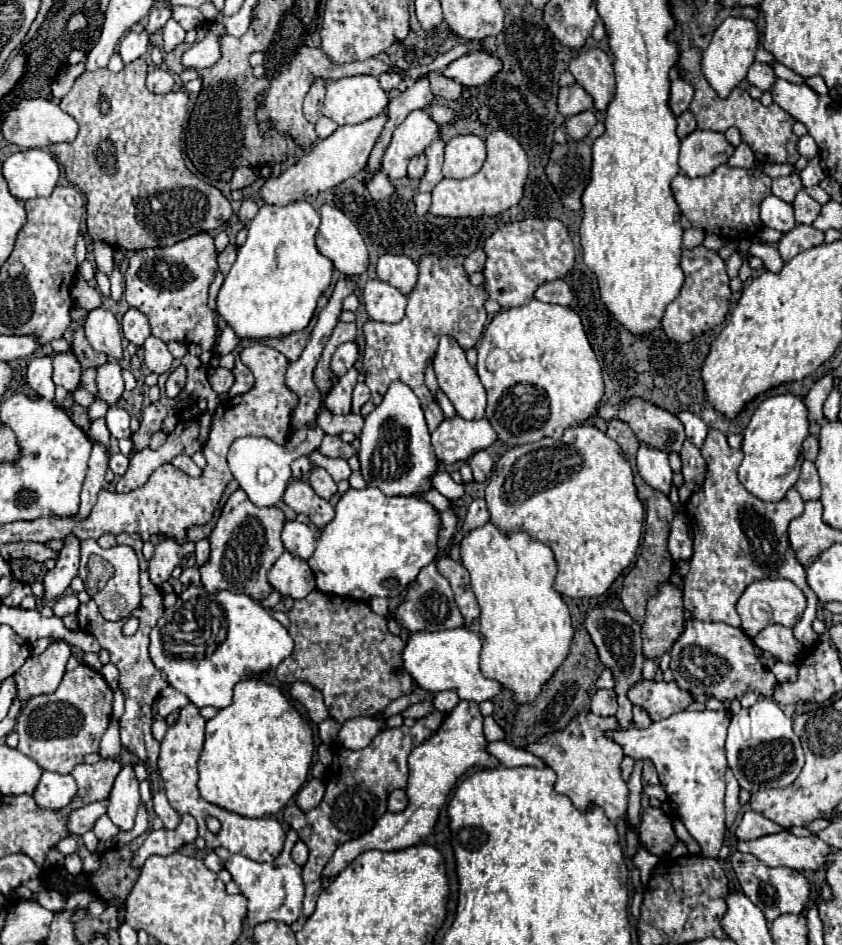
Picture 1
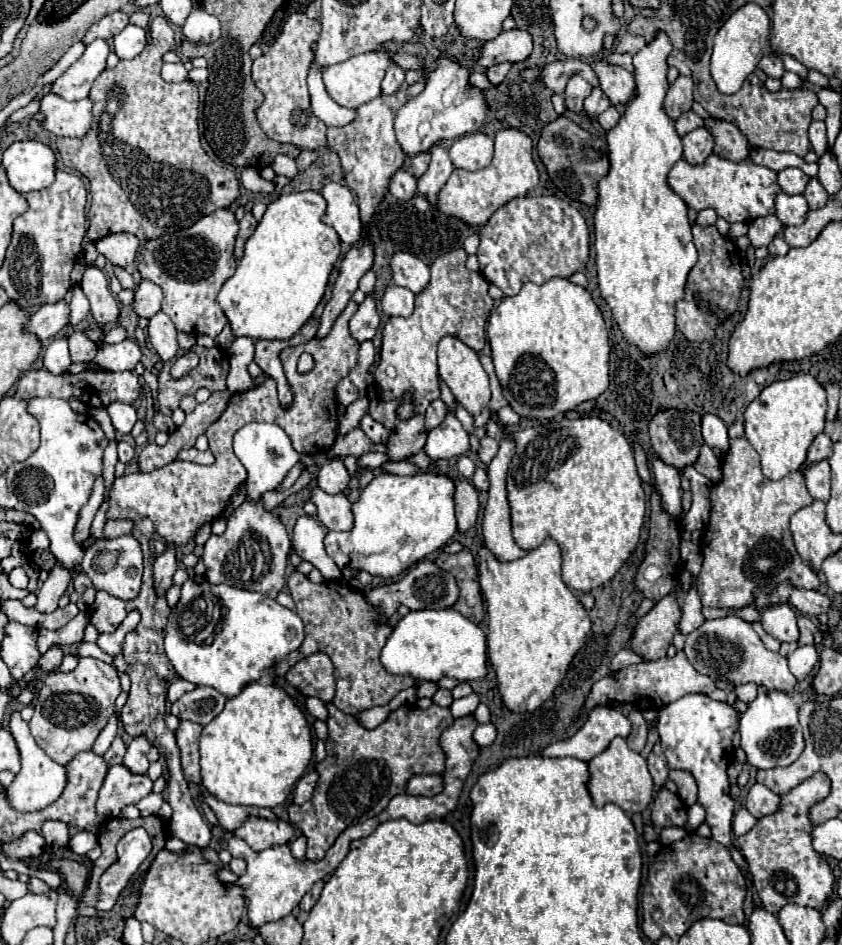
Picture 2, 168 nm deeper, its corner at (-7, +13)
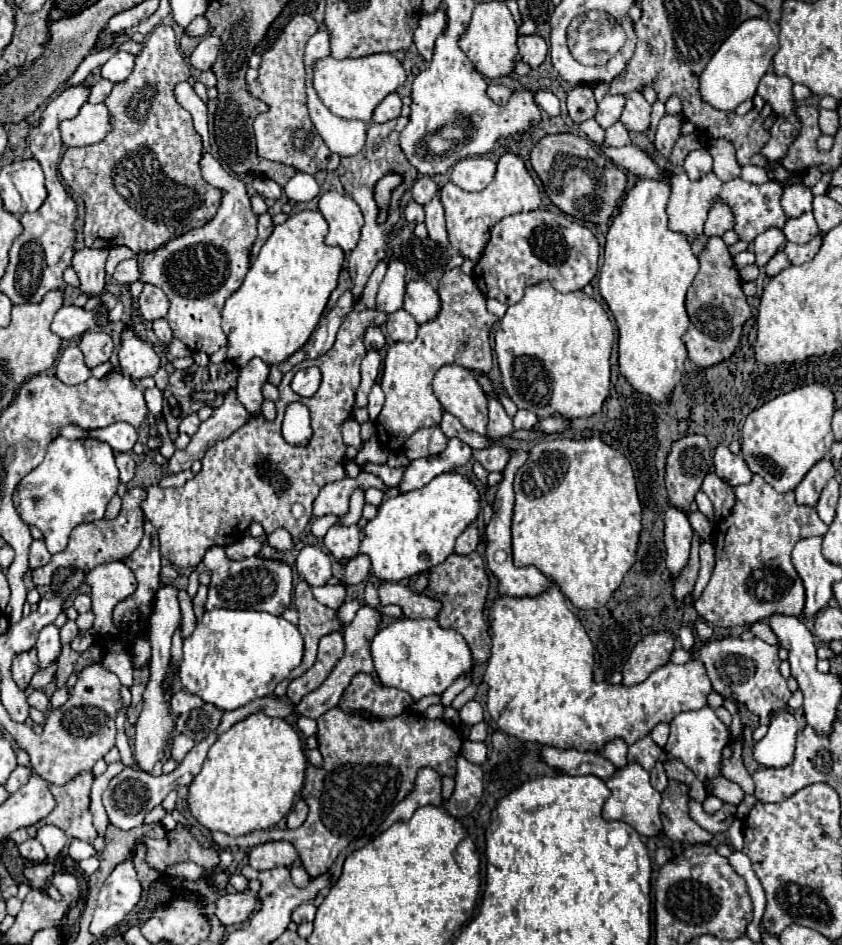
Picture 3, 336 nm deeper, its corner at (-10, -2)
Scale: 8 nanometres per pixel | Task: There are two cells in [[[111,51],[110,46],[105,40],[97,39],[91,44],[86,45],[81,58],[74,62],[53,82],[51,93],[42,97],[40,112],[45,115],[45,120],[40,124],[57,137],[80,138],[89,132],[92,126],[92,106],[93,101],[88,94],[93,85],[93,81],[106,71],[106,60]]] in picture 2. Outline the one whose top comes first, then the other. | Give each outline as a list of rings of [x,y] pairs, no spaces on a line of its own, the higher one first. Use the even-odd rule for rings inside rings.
[[[97,39],[86,45],[81,58],[74,62],[53,82],[51,93],[68,101],[88,97],[93,81],[106,71],[106,60],[111,51],[105,40]]]
[[[55,94],[42,97],[40,112],[45,120],[40,124],[57,137],[80,138],[89,132],[92,126],[93,101],[89,97],[68,101]]]

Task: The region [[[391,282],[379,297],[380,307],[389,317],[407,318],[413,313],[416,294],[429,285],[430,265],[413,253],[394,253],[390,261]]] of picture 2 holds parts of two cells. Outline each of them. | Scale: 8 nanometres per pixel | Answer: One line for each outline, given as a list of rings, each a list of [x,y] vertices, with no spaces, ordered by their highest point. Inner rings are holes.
[[[394,253],[390,261],[391,282],[396,286],[408,288],[413,294],[421,293],[429,285],[430,265],[414,256],[413,253]]]
[[[390,282],[379,297],[379,304],[387,316],[407,318],[413,313],[415,297],[408,288]]]

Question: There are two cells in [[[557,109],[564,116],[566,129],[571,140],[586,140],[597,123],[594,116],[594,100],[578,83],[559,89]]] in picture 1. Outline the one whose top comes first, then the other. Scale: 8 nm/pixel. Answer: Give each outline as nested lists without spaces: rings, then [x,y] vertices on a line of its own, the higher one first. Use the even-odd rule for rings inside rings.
[[[578,83],[559,89],[557,109],[564,118],[595,109],[594,100]]]
[[[593,110],[583,111],[582,113],[578,113],[578,115],[565,118],[565,133],[568,133],[573,141],[586,140],[591,129],[597,123],[596,119]]]

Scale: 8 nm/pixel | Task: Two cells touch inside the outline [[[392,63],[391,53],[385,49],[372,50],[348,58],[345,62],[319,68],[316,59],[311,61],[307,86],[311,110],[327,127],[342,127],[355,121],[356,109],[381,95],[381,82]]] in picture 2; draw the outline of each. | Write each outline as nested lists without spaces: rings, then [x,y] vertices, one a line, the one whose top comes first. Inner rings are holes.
[[[385,49],[372,50],[348,58],[322,69],[322,79],[327,92],[337,104],[345,108],[357,109],[381,95],[381,82],[392,63],[391,53]]]
[[[316,59],[310,64],[307,86],[313,115],[324,122],[325,126],[342,127],[355,121],[356,109],[345,108],[329,96],[322,79],[322,68],[316,64]]]

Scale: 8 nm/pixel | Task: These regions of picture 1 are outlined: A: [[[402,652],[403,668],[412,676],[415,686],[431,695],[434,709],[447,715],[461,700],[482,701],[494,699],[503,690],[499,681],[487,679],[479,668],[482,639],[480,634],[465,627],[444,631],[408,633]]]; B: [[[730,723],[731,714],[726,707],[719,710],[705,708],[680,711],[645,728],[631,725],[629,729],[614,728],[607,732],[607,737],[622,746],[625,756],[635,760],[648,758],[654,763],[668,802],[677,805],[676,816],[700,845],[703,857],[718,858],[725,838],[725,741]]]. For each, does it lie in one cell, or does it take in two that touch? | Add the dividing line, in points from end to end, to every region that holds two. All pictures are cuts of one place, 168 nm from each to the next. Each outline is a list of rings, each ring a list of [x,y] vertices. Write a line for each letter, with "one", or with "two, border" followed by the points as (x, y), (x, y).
A: two, border (431, 695), (439, 690), (453, 690), (460, 700)
B: one

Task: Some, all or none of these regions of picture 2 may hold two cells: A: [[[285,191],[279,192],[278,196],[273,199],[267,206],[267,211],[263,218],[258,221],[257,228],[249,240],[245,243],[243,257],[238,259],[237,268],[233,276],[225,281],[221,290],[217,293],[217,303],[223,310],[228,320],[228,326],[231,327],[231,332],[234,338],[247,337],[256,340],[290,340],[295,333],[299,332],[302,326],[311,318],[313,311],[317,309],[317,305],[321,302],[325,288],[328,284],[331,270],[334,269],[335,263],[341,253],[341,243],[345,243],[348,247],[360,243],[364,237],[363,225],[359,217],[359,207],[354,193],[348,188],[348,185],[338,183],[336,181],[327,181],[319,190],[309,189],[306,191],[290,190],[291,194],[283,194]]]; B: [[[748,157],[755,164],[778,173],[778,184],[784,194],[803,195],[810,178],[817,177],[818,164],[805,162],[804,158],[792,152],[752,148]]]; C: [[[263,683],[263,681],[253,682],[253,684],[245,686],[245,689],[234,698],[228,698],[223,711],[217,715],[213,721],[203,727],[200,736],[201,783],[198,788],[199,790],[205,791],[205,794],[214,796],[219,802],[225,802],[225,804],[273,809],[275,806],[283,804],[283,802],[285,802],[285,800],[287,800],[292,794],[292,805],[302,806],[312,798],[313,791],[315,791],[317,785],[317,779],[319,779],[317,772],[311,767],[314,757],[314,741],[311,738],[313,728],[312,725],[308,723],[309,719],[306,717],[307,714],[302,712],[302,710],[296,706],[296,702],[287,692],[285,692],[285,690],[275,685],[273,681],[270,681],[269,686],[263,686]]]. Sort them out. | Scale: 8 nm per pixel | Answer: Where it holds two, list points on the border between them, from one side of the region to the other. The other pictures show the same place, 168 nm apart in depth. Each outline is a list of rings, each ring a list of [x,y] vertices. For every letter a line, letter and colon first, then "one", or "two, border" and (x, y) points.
A: two, border (319, 190), (319, 193), (326, 202), (321, 219), (336, 231), (342, 242)
B: two, border (778, 173), (785, 167), (794, 166), (799, 167), (810, 177)
C: two, border (311, 767), (296, 782), (292, 793)

